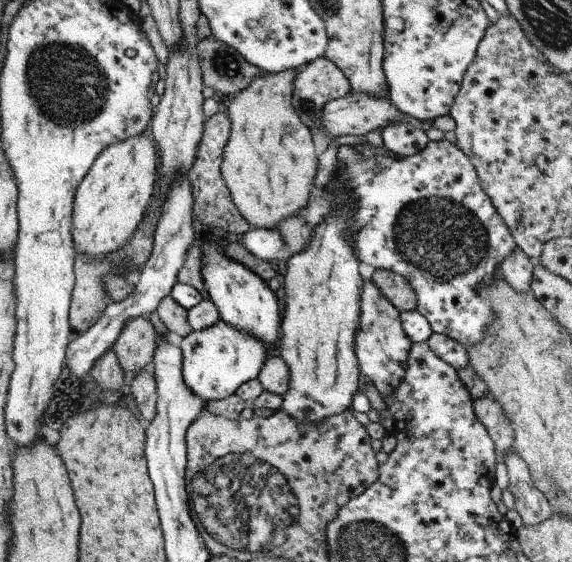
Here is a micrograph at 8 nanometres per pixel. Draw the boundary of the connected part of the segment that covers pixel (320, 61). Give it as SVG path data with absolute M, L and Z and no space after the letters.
M324 56L318 57L302 66L294 77L291 105L300 122L302 122L304 126L307 126L311 134L316 134L316 132L321 132L318 120L323 106L329 100L343 97L349 90L350 84L348 80L346 80L344 74L332 64L332 61Z

